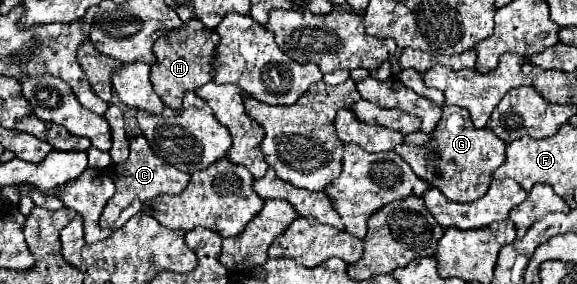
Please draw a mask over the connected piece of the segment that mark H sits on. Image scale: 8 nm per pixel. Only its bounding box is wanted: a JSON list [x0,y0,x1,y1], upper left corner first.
[151,21,219,109]

